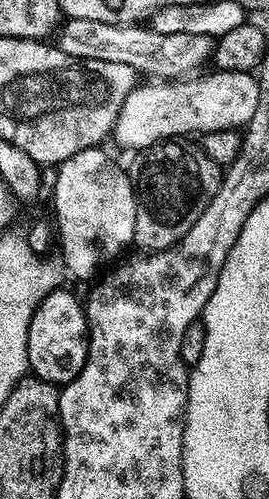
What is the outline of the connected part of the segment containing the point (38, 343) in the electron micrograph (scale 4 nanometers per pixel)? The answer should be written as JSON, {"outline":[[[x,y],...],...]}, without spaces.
{"outline":[[[65,289],[52,290],[41,301],[35,316],[31,316],[31,328],[27,332],[29,370],[44,382],[54,384],[75,380],[87,360],[89,351],[89,322],[85,319],[82,299],[77,299],[71,291]]]}

